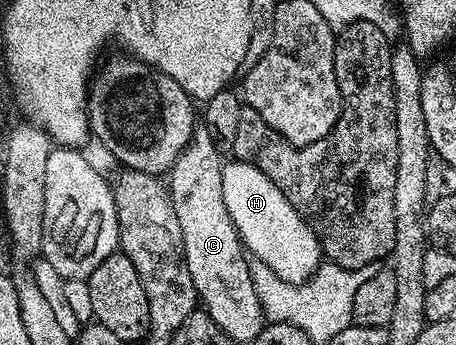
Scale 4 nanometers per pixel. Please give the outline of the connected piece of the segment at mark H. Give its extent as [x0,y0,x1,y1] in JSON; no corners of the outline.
[221,162,321,284]

